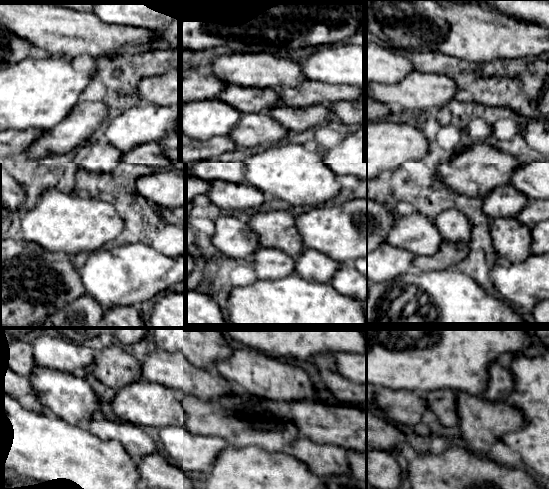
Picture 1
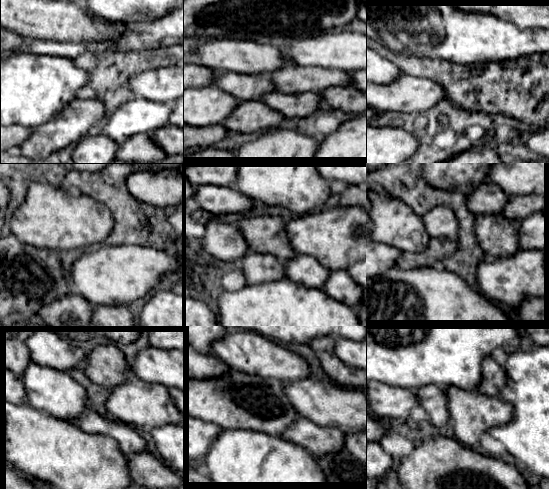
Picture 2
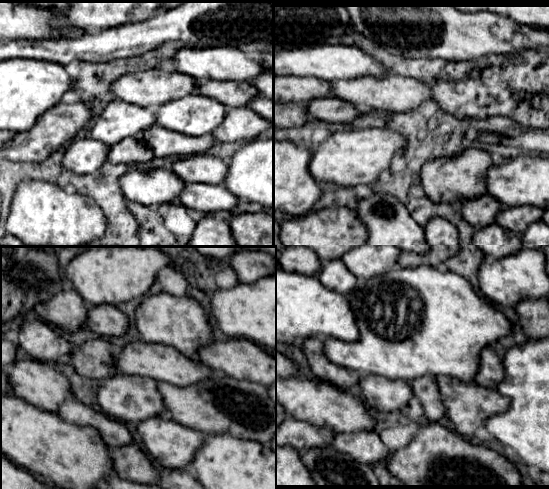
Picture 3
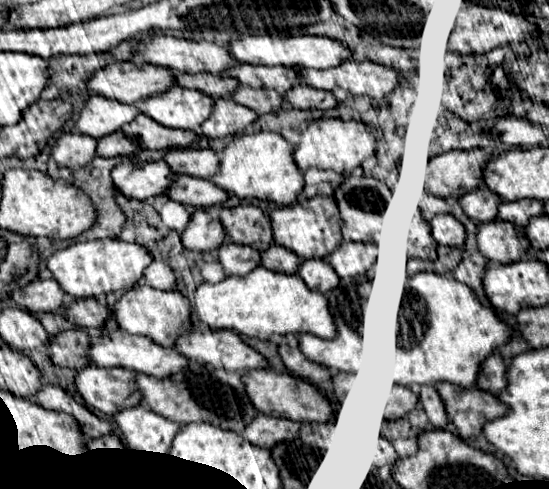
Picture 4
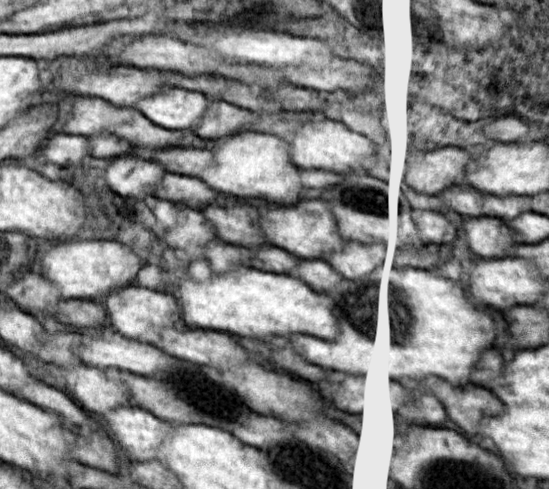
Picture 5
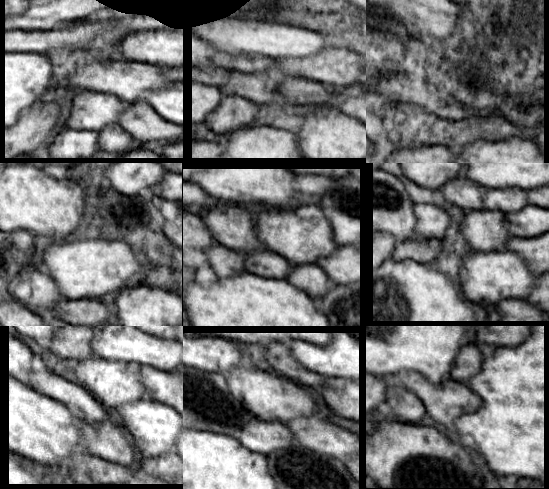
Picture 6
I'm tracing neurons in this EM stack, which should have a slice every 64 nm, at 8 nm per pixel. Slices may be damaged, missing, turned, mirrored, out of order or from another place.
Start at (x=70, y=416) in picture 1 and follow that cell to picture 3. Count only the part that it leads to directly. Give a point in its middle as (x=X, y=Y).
(x=35, y=382)

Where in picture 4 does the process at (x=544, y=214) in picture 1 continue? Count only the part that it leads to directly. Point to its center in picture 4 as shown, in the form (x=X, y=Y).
(x=519, y=213)

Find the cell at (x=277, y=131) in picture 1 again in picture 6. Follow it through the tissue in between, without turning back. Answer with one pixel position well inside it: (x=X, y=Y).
(x=233, y=112)

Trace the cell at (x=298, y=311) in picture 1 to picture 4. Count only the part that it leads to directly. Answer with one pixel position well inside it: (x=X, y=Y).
(x=263, y=305)

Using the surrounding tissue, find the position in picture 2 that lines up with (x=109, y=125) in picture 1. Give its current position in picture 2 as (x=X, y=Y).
(x=116, y=119)

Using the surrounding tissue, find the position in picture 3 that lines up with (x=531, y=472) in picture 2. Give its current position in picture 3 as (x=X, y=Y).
(x=533, y=465)

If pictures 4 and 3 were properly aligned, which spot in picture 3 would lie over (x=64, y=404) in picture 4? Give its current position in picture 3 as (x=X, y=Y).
(x=76, y=410)

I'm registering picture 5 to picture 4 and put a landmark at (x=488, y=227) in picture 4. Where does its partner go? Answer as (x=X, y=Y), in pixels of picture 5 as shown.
(x=481, y=224)

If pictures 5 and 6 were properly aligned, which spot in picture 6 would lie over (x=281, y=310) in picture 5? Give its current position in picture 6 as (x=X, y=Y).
(x=283, y=317)

